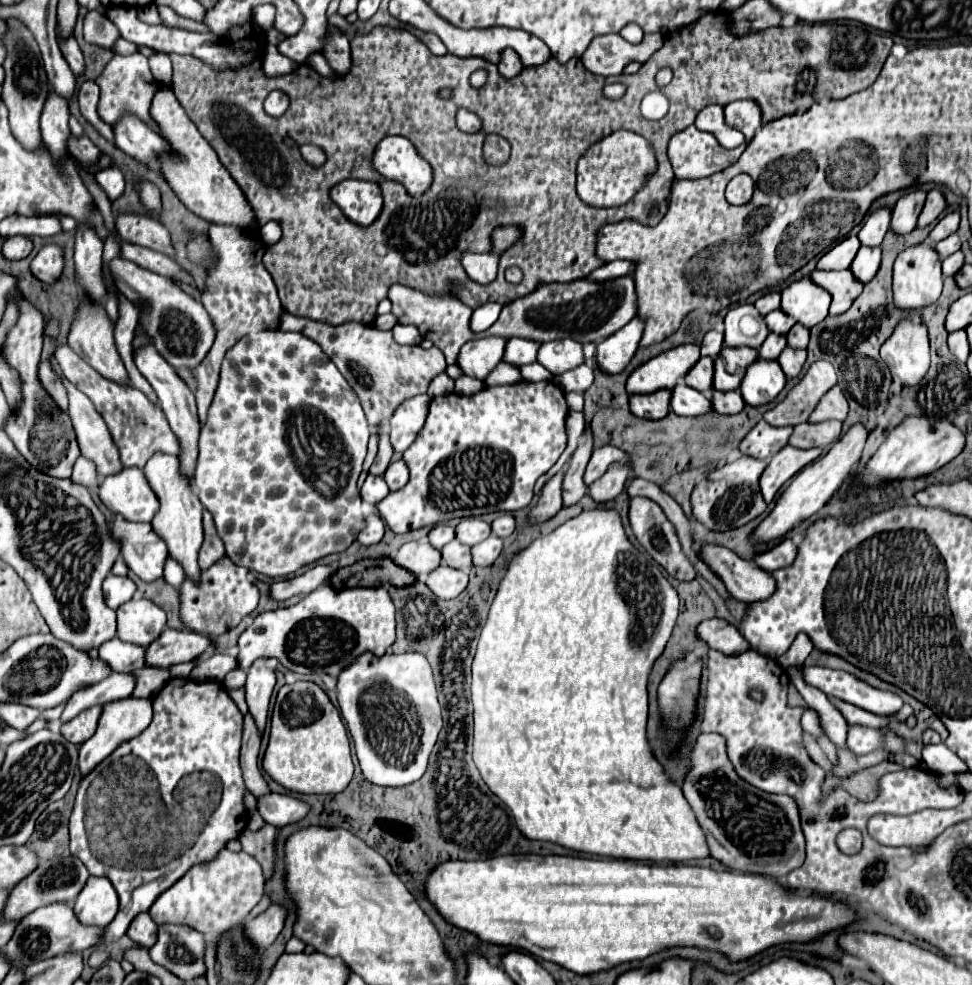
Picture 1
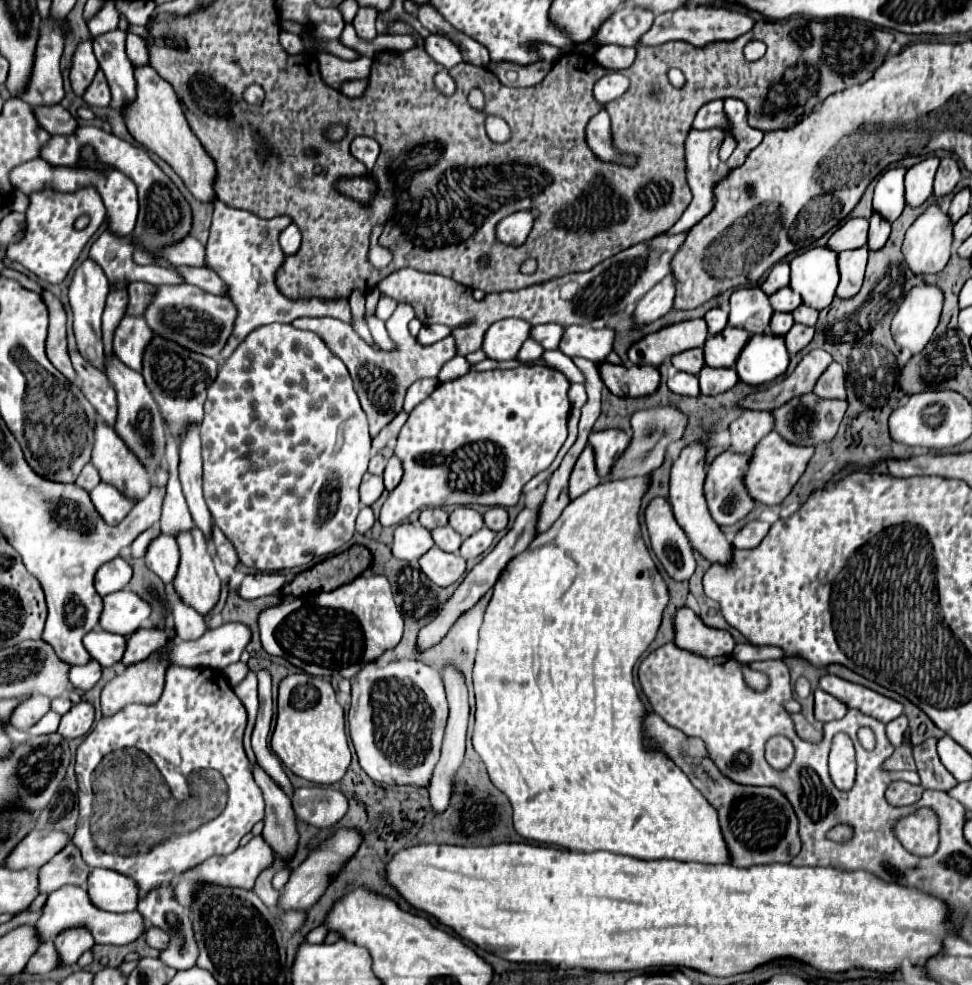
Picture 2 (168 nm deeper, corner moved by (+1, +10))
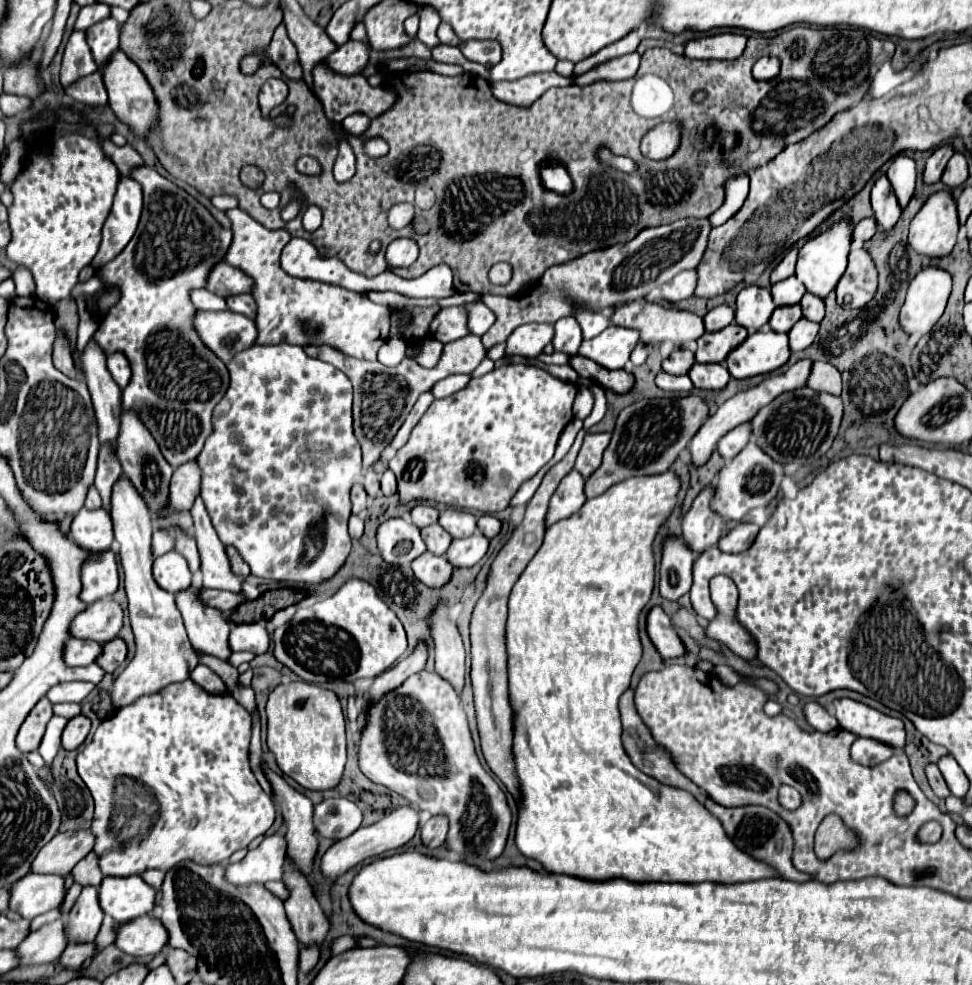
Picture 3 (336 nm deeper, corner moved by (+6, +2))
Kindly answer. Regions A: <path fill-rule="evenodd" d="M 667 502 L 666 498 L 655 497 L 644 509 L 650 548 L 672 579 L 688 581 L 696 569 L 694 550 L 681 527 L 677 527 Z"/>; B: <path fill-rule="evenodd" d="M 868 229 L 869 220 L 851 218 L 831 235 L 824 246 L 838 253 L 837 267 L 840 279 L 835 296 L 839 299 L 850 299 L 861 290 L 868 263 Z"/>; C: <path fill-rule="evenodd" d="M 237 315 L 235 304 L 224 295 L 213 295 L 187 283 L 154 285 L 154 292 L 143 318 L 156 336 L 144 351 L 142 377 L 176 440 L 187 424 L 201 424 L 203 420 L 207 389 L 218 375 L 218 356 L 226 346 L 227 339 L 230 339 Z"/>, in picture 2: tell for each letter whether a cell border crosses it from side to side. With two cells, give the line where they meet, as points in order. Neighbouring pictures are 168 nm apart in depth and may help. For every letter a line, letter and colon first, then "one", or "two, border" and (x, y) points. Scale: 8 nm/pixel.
A: one
B: two, border (865, 246), (842, 250), (838, 253)
C: two, border (156, 336), (160, 335), (189, 350), (217, 359)

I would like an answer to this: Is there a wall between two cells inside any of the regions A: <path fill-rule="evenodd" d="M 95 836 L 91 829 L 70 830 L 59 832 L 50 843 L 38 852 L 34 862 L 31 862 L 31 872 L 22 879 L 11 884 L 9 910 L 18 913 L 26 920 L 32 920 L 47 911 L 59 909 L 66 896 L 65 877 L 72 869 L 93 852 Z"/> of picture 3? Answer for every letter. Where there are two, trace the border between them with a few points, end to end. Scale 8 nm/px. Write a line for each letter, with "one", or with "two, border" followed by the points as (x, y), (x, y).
A: two, border (31, 872), (54, 873), (65, 876)

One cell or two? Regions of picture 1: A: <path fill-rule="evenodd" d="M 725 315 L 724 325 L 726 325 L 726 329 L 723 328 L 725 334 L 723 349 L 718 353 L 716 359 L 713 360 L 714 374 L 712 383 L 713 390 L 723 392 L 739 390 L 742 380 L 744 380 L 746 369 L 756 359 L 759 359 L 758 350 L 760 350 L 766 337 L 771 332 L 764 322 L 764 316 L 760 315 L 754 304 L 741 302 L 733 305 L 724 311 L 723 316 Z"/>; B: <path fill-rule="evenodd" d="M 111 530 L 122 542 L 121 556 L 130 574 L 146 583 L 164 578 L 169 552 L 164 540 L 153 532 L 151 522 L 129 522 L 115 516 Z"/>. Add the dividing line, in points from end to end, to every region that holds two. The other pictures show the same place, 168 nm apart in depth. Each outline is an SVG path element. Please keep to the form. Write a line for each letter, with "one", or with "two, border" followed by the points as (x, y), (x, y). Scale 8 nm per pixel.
A: two, border (723, 346), (744, 345), (757, 351)
B: one

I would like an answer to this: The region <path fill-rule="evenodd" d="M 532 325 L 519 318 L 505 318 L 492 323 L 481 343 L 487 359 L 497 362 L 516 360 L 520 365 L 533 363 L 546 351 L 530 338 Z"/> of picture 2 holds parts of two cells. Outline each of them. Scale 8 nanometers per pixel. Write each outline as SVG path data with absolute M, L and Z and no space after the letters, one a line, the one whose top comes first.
M505 318L492 323L481 343L487 359L497 362L515 360L523 342L530 338L532 325L519 318Z
M528 338L526 339L526 342L523 342L521 348L519 348L518 355L515 356L516 362L518 362L520 365L525 365L527 363L533 363L536 359L541 358L541 355L546 350L543 349L537 341L534 341L534 339Z

